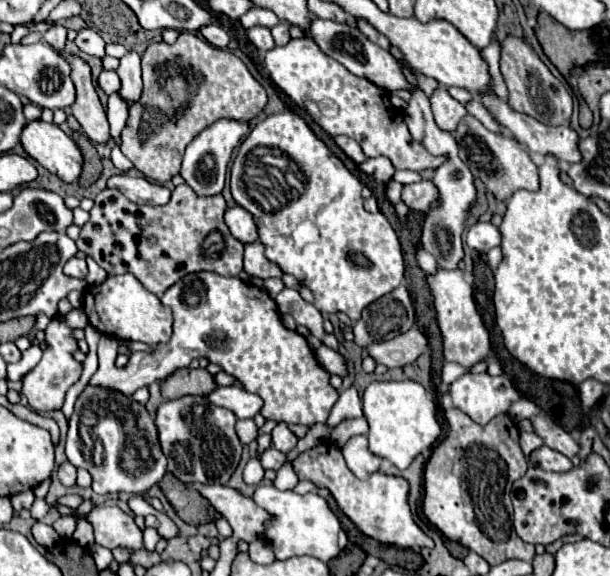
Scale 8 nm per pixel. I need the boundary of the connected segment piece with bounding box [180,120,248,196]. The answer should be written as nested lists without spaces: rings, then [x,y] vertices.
[[[220,120],[220,122],[214,122],[208,130],[200,132],[196,140],[186,148],[180,176],[198,196],[216,196],[222,192],[232,150],[238,146],[238,142],[242,140],[246,132],[248,132],[246,124],[232,122],[232,120]]]

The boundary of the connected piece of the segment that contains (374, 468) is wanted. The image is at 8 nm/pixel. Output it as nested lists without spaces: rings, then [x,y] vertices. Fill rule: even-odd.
[[[352,436],[344,448],[342,448],[342,454],[344,454],[344,460],[348,464],[348,468],[352,470],[352,474],[360,480],[368,478],[370,474],[378,472],[380,470],[380,464],[382,464],[382,458],[372,454],[368,450],[368,442],[366,442],[366,436]]]

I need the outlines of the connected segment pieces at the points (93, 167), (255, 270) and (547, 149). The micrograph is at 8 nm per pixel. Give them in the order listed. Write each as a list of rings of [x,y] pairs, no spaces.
[[[74,132],[72,134],[72,140],[78,144],[80,152],[82,152],[82,158],[84,158],[84,164],[82,164],[82,174],[78,178],[78,184],[80,186],[90,186],[98,180],[100,172],[102,172],[102,162],[96,154],[96,148],[94,144],[82,134],[82,132]]]
[[[260,240],[246,244],[244,246],[244,270],[250,276],[258,276],[258,278],[272,278],[272,276],[282,276],[284,272],[280,270],[280,266],[276,266],[274,262],[270,262],[264,256],[264,244]]]
[[[494,92],[484,94],[484,96],[482,96],[482,102],[484,102],[484,106],[488,106],[488,110],[492,110],[492,114],[496,114],[496,120],[498,120],[520,144],[524,144],[524,146],[528,148],[529,155],[537,167],[540,167],[540,161],[543,160],[545,154],[550,154],[550,156],[554,156],[556,160],[568,162],[568,164],[582,162],[582,154],[580,154],[580,150],[578,150],[580,138],[578,138],[576,130],[572,130],[570,126],[556,126],[556,128],[552,128],[552,126],[544,126],[542,122],[536,122],[534,118],[528,118],[528,116],[524,116],[524,114],[516,114],[506,102],[498,100]]]

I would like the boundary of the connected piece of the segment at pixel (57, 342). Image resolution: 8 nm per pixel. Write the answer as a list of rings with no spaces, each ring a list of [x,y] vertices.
[[[50,322],[44,332],[46,332],[48,348],[44,350],[40,364],[36,368],[32,368],[28,374],[24,374],[24,378],[22,378],[22,394],[28,398],[30,406],[36,408],[38,412],[62,408],[68,388],[78,382],[80,372],[82,372],[82,364],[72,358],[72,352],[78,346],[76,346],[76,338],[72,336],[70,326],[66,326],[64,322]]]

